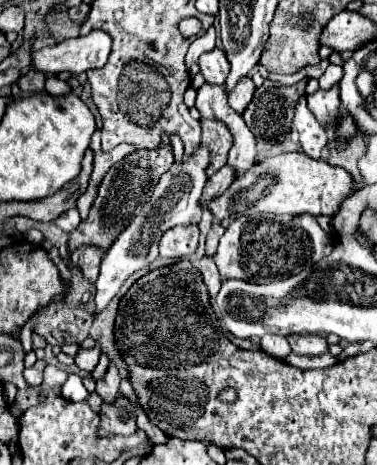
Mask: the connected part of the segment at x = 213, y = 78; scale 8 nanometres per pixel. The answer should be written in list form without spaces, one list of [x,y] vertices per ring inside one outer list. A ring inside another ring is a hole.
[[[220,48],[204,52],[200,56],[200,72],[208,84],[224,84],[230,72],[230,62],[226,62],[226,54]]]

